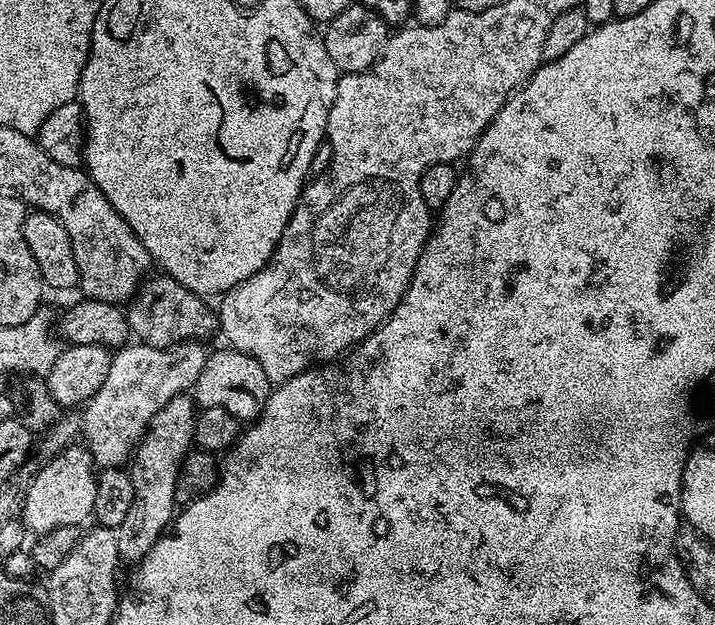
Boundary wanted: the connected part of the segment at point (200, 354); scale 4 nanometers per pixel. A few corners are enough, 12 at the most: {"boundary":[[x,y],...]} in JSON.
{"boundary":[[130,342],[83,405],[97,469],[127,465],[209,349]]}

